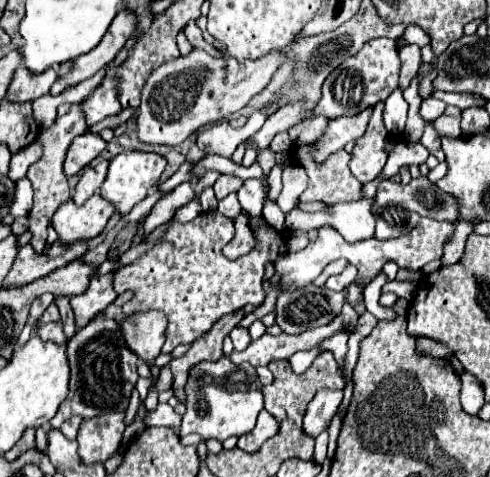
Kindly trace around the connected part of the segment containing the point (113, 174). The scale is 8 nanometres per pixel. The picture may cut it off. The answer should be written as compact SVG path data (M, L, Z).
M124 151L120 155L116 155L112 161L110 161L110 167L108 167L108 175L106 175L106 181L102 183L102 189L100 193L114 203L114 207L124 215L128 213L136 203L140 203L146 195L148 195L148 189L154 187L162 175L166 167L166 159L158 153L146 153L146 151Z

